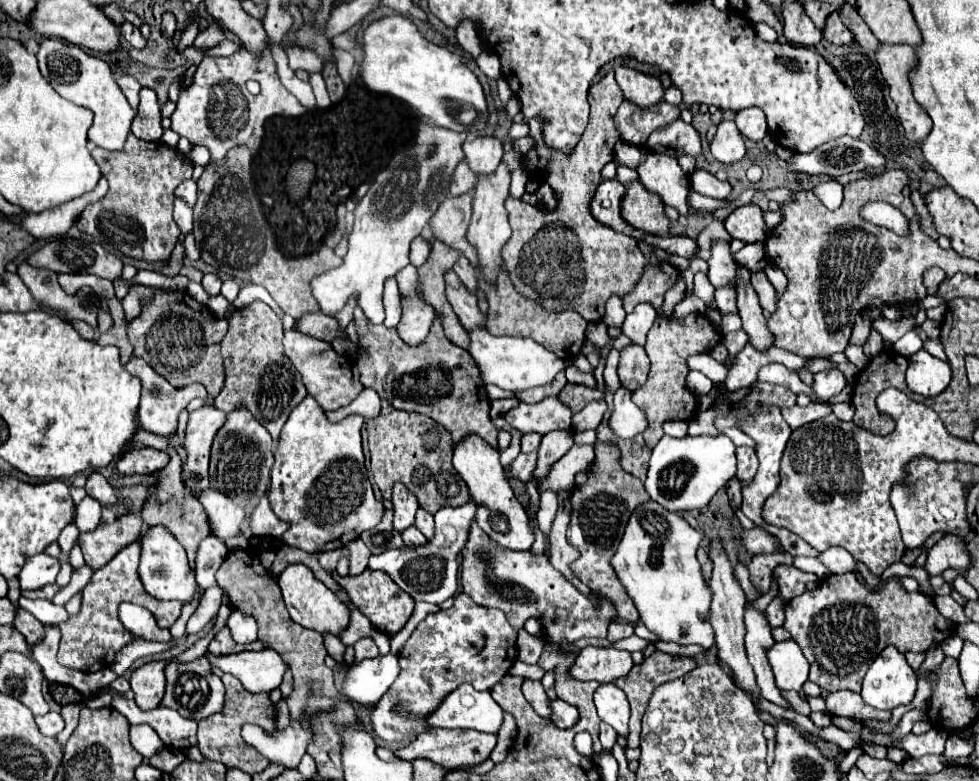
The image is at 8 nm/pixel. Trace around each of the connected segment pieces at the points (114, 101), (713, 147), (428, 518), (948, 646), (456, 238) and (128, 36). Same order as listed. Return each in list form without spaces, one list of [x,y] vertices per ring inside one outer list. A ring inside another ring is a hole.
[[[44,39],[40,43],[38,51],[38,65],[46,81],[58,91],[64,99],[88,107],[94,113],[94,123],[88,131],[88,139],[102,149],[112,149],[112,151],[122,151],[130,133],[130,123],[136,115],[136,111],[130,107],[128,99],[120,91],[118,83],[114,81],[114,75],[110,71],[110,65],[98,57],[92,57],[84,53],[78,47],[70,47],[70,43],[64,41],[48,41]]]
[[[722,121],[718,125],[718,131],[710,143],[710,151],[722,163],[734,163],[746,155],[744,137],[736,129],[734,121]]]
[[[418,509],[418,513],[416,513],[416,523],[414,523],[414,525],[418,527],[418,531],[420,531],[426,539],[430,539],[430,537],[434,535],[434,519],[432,519],[432,515],[430,515],[428,511]]]
[[[951,635],[941,644],[945,656],[959,658],[963,647],[963,641],[957,635]]]
[[[460,195],[460,197],[446,197],[434,217],[430,219],[430,231],[434,239],[462,251],[470,263],[476,267],[476,255],[474,249],[466,243],[466,231],[472,215],[472,197]]]
[[[124,23],[124,25],[122,25],[122,33],[124,33],[124,39],[126,39],[132,47],[136,47],[136,49],[144,49],[146,41],[142,39],[138,27],[134,27],[134,25],[130,25],[130,23]]]

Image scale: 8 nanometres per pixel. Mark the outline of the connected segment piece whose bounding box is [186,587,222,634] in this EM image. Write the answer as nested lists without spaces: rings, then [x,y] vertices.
[[[210,587],[204,591],[204,597],[200,599],[200,605],[196,609],[196,613],[188,619],[186,625],[187,634],[195,634],[203,630],[210,621],[218,615],[222,603],[222,591],[218,587]]]

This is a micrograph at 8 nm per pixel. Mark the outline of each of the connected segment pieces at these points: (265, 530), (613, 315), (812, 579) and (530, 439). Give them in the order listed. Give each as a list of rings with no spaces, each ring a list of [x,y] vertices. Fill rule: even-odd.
[[[262,497],[250,515],[250,529],[256,537],[280,537],[288,529],[288,523],[280,521],[270,509],[268,497]]]
[[[612,295],[612,297],[608,299],[608,303],[606,303],[606,315],[604,315],[602,321],[604,321],[606,325],[622,327],[624,317],[626,317],[626,313],[624,313],[624,309],[622,309],[622,299],[620,299],[618,295]]]
[[[778,565],[774,569],[774,581],[778,585],[776,597],[782,601],[800,597],[804,591],[812,591],[820,583],[820,579],[814,573],[804,573],[794,565]]]
[[[526,433],[526,435],[522,435],[522,453],[536,451],[538,445],[540,445],[540,439],[542,439],[542,435],[538,435],[538,433]]]

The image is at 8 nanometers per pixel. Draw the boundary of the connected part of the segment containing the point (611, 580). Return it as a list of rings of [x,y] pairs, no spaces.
[[[596,441],[594,449],[596,461],[588,471],[588,481],[576,487],[570,495],[572,511],[568,541],[580,551],[580,559],[574,563],[574,575],[594,593],[610,599],[614,603],[614,609],[618,611],[618,617],[622,619],[622,615],[634,615],[634,603],[626,595],[626,591],[622,591],[622,585],[618,583],[618,577],[610,567],[610,555],[614,553],[614,547],[618,545],[632,511],[638,509],[642,503],[650,501],[650,497],[646,495],[644,483],[622,469],[620,449],[616,443]]]

